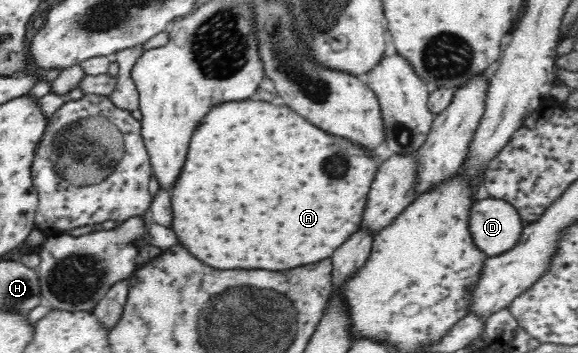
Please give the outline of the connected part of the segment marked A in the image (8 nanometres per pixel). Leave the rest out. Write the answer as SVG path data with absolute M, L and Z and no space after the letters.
M243 100L243 102L231 102L231 104L221 104L215 110L210 110L203 122L194 130L190 138L189 154L187 162L183 166L183 172L171 192L171 202L173 202L173 230L179 236L179 242L201 262L219 268L219 270L289 270L295 266L305 266L305 264L315 264L323 258L329 258L353 232L359 230L359 222L363 220L363 210L367 202L367 192L373 184L377 168L377 157L369 148L359 142L353 142L346 137L331 136L323 132L321 128L309 124L305 118L295 114L287 106L275 106L269 102L255 102L255 100Z

